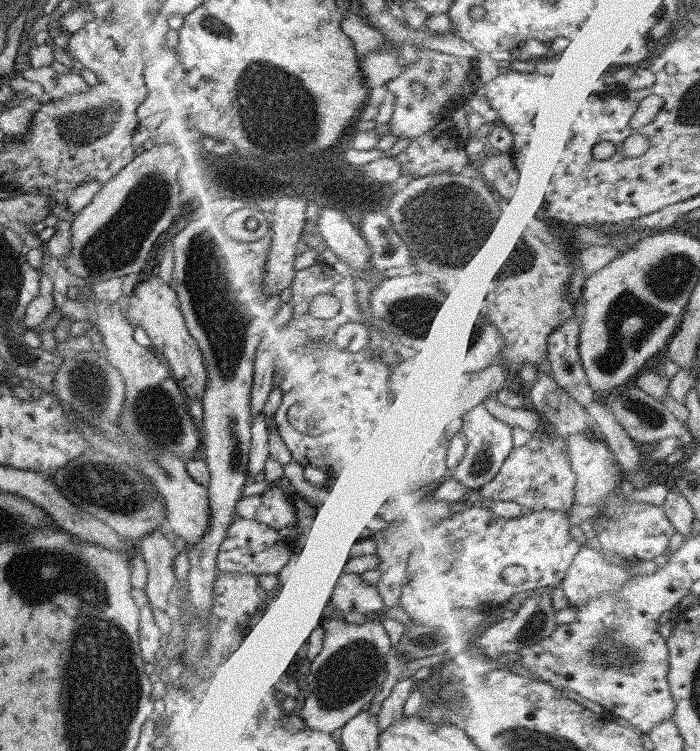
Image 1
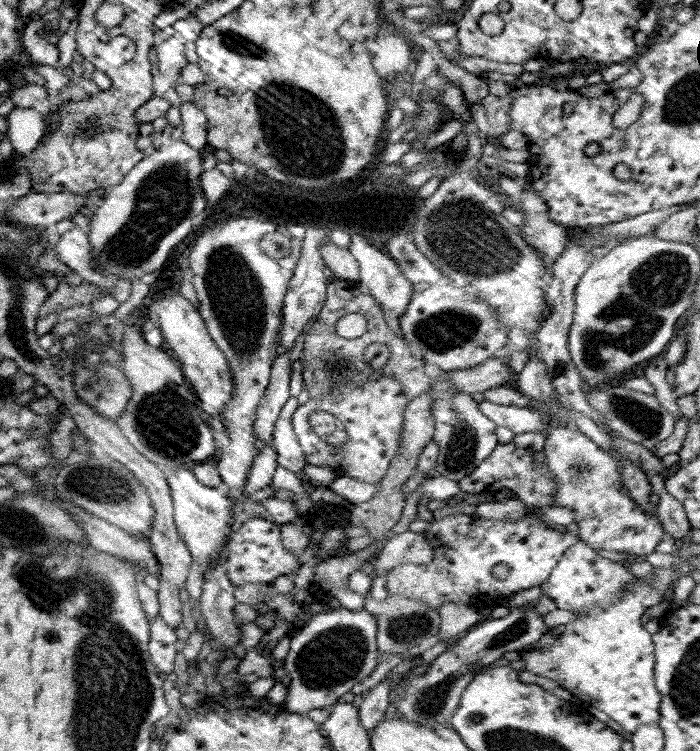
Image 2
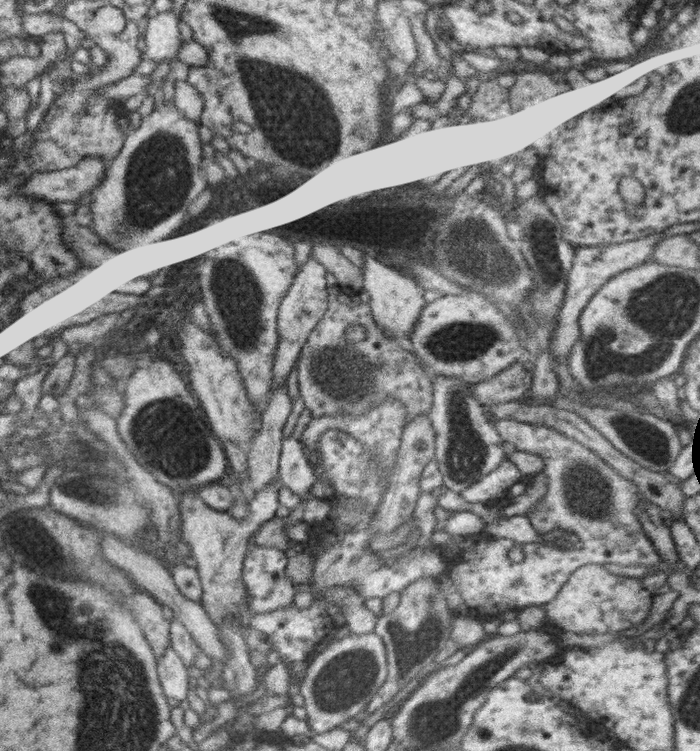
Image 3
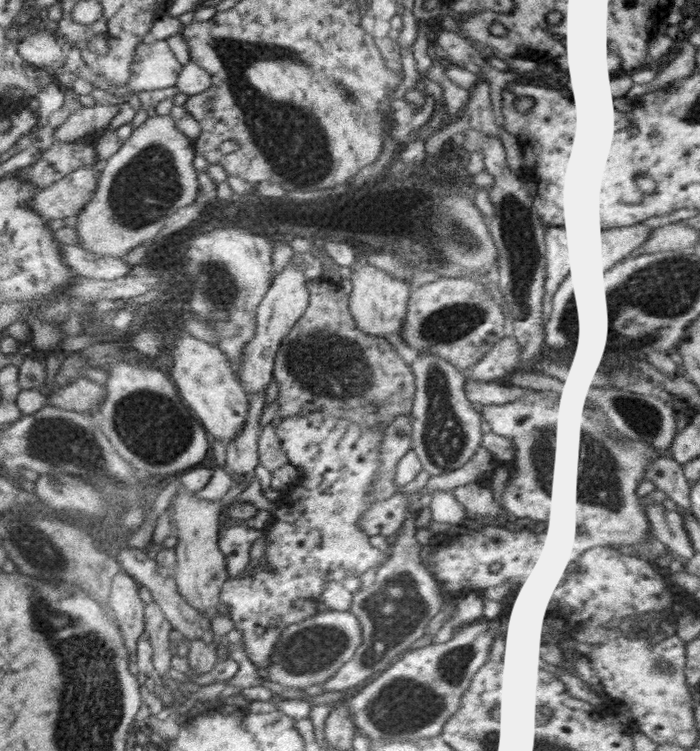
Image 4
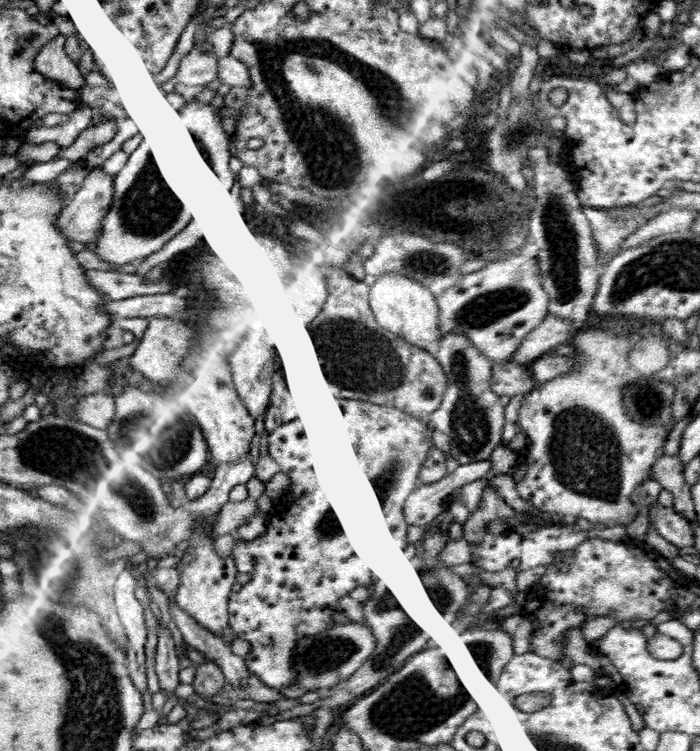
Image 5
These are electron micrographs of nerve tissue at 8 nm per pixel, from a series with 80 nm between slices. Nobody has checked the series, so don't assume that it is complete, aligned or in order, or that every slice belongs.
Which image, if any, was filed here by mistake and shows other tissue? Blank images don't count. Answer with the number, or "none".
none

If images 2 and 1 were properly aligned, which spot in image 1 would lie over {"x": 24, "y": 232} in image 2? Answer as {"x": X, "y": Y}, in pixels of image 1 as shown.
{"x": 16, "y": 232}

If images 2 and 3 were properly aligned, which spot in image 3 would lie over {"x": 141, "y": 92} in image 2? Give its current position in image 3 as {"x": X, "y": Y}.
{"x": 129, "y": 64}

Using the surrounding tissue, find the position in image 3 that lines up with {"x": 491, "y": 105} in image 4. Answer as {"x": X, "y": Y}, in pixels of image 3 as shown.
{"x": 506, "y": 93}

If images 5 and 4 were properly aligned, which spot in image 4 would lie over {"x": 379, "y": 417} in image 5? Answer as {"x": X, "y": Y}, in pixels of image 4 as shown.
{"x": 349, "y": 428}

